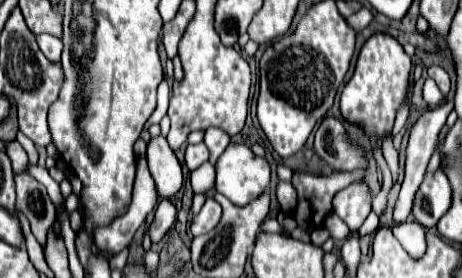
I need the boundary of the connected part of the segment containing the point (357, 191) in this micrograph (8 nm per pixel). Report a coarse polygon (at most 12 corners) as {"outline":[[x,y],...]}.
{"outline":[[365,182],[341,190],[333,212],[355,232],[371,212]]}

